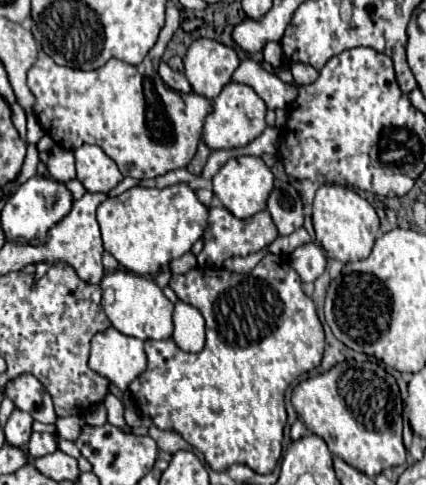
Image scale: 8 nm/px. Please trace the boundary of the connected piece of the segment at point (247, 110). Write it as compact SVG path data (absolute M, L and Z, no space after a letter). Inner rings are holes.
M229 81L211 105L213 105L213 109L211 109L209 117L205 119L205 131L203 131L203 141L207 143L207 147L211 151L243 147L243 145L251 143L255 137L259 137L267 127L267 123L265 123L267 105L255 93L255 89L249 85Z

